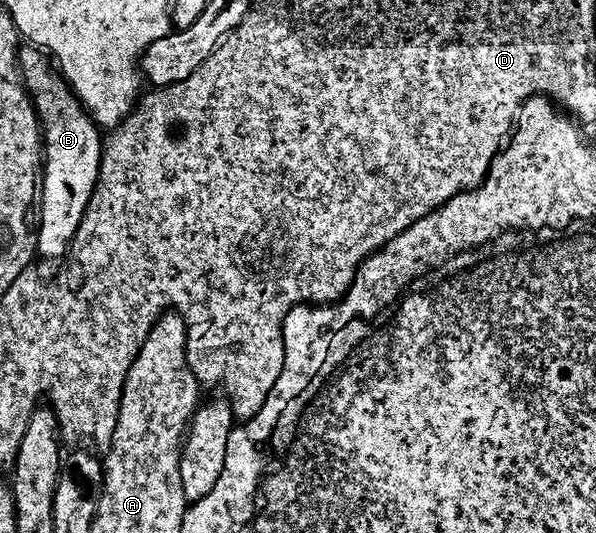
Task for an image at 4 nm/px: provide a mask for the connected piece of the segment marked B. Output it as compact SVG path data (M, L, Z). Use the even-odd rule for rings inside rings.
M34 46L20 47L17 52L19 75L23 86L35 106L35 115L39 118L41 129L41 143L43 145L43 167L41 169L41 195L37 201L37 252L47 260L58 261L66 257L71 239L77 234L77 226L81 226L81 218L89 206L89 198L95 189L99 177L99 163L103 157L104 141L99 140L101 129L88 114L83 103L75 97L75 92L58 67L41 48Z

